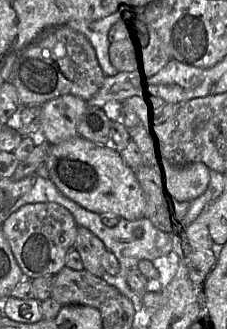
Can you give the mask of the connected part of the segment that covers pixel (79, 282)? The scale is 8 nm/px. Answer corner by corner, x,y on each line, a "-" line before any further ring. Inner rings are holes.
65,266
53,276
50,298
61,307
77,306
96,309
101,303
122,295
115,287
106,284
84,270
74,271

